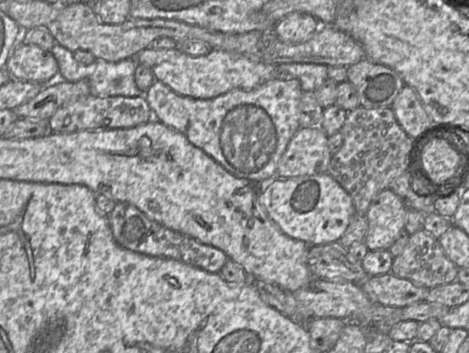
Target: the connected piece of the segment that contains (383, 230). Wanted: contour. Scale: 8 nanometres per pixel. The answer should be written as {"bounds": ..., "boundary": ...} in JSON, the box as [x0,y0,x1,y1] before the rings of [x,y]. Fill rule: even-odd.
{"bounds":[364,189,407,251],"boundary":[[[384,189],[372,200],[365,217],[368,231],[364,240],[369,251],[389,250],[405,230],[407,208],[391,189]]]}

